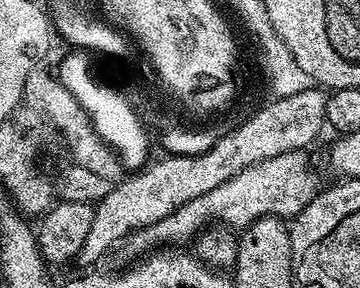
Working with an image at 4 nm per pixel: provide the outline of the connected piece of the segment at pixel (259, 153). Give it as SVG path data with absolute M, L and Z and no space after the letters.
M313 86L311 88L307 88L306 90L302 90L302 94L290 94L289 96L281 96L279 98L269 99L269 104L262 108L262 106L257 107L252 117L246 118L244 122L234 130L230 130L225 137L219 138L218 142L216 142L212 149L206 150L205 153L194 154L193 156L172 156L172 155L161 155L161 160L153 159L151 162L148 162L141 168L139 171L133 171L131 174L125 175L124 180L120 184L113 184L112 189L106 194L106 198L102 198L98 201L94 206L94 222L90 226L90 230L88 231L86 237L86 243L82 245L82 250L80 251L80 255L78 257L79 263L84 264L92 264L88 266L96 266L100 259L103 258L104 255L107 254L108 251L111 250L112 247L115 246L116 243L127 241L128 237L132 235L133 232L138 231L140 228L148 228L154 222L158 222L162 218L170 215L171 212L176 210L178 206L184 206L186 202L192 202L194 198L200 198L202 194L208 194L210 190L214 188L214 186L220 186L222 182L226 182L230 178L234 176L234 174L238 174L242 170L246 168L246 166L250 166L251 164L257 164L258 162L265 160L266 158L274 158L278 154L284 154L286 152L296 152L299 150L307 149L307 144L311 142L312 139L315 138L316 135L319 134L320 131L325 131L326 121L324 118L324 107L326 106L326 102L328 101L325 89L320 86Z

